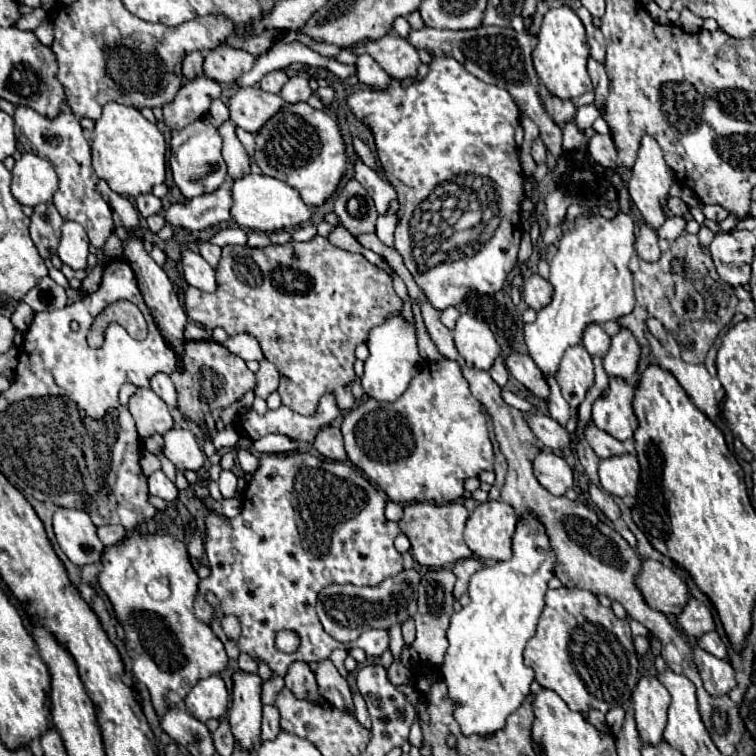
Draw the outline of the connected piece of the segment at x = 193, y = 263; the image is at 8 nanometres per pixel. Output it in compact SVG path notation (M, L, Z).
M185 250L181 262L183 262L183 272L185 272L187 284L191 284L203 292L215 292L217 290L215 270L203 260L201 254Z

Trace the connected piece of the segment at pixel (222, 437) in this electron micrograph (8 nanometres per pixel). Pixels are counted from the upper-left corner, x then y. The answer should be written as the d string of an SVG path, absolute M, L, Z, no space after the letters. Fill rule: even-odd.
M225 429L217 433L212 443L215 449L218 451L222 448L230 448L236 445L239 441L240 435L237 430Z

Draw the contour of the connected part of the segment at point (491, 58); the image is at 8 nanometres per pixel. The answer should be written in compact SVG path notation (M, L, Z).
M425 26L421 30L411 30L407 40L417 50L425 48L429 54L435 52L435 54L451 56L459 64L463 64L465 70L471 72L473 76L477 76L479 80L507 90L511 94L511 98L515 100L517 108L521 110L521 116L533 120L537 124L547 150L557 159L563 157L562 130L547 114L547 110L539 98L539 76L537 76L533 62L531 62L535 36L531 36L527 30L519 34L513 28L495 28L495 26L481 26L475 30L457 30L457 32Z

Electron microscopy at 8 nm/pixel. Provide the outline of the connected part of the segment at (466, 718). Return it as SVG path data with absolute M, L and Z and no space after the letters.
M527 512L527 516L517 522L511 550L511 560L487 564L473 574L469 582L471 602L461 608L461 612L453 614L451 626L447 630L449 650L445 654L441 670L449 688L449 696L457 702L455 720L459 722L461 732L467 736L489 736L499 732L505 726L505 718L521 706L521 702L529 694L529 684L533 682L533 670L523 662L523 648L527 640L535 634L537 620L545 608L543 596L547 592L547 582L555 574L555 554L551 550L543 524L533 516L533 512Z

